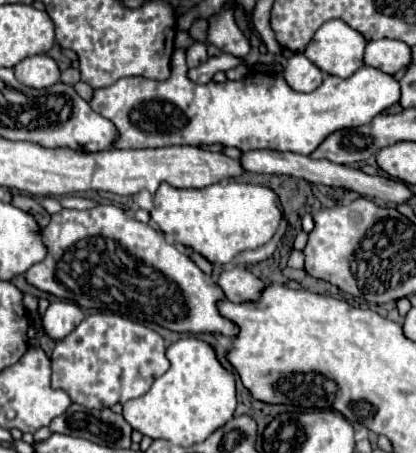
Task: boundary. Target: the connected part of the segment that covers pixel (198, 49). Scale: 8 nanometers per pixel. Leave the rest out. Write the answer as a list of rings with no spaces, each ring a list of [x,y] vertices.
[[[193,43],[189,49],[187,49],[187,65],[189,67],[199,67],[201,63],[205,63],[209,59],[207,55],[207,47],[203,43]]]

